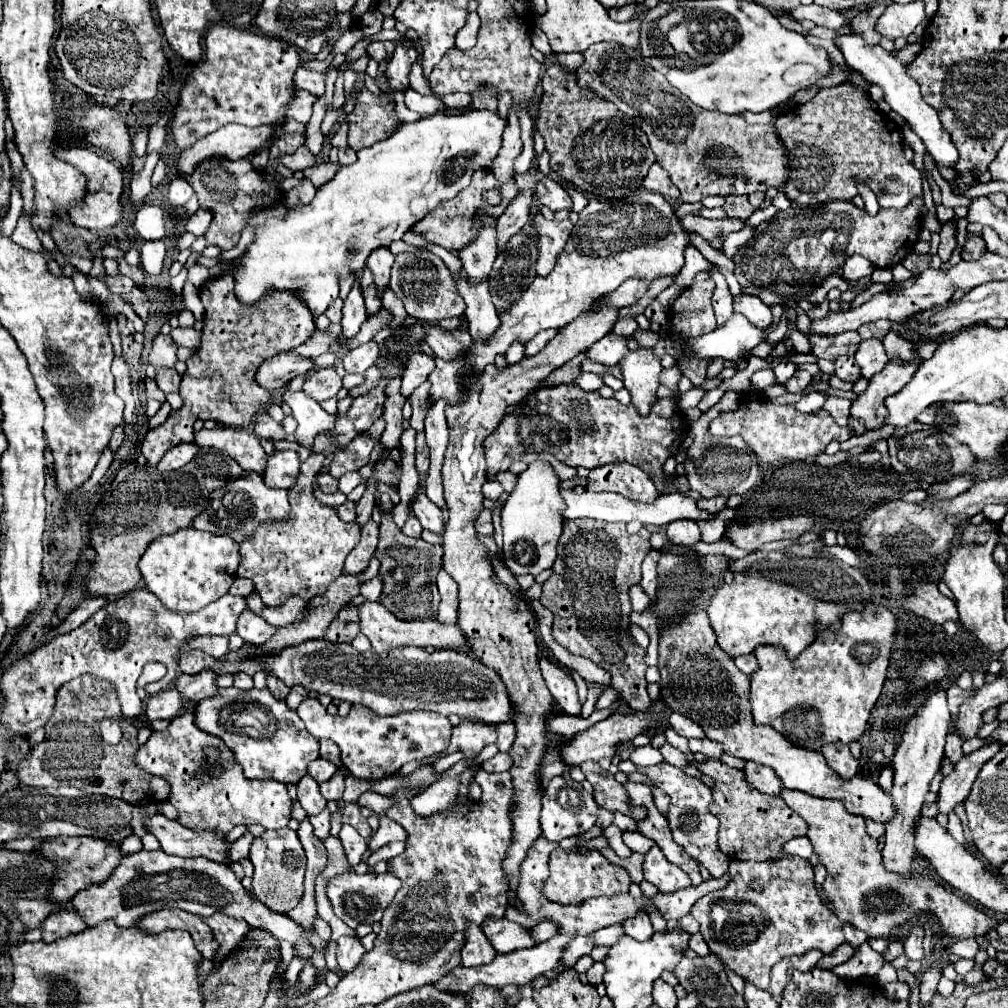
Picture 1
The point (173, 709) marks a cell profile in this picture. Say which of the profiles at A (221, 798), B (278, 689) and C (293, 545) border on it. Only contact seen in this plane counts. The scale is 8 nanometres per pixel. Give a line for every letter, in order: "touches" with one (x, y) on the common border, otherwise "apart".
A: touches (177, 715)
B: apart
C: apart

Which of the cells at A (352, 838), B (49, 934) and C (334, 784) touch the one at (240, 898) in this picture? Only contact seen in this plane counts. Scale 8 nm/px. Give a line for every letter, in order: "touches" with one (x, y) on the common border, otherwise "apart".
A: apart
B: touches (81, 916)
C: apart

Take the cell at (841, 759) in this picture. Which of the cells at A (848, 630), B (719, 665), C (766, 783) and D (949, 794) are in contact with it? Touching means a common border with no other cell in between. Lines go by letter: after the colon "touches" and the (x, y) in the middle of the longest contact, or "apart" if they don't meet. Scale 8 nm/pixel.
A: touches (834, 741)
B: touches (833, 769)
C: apart
D: apart

